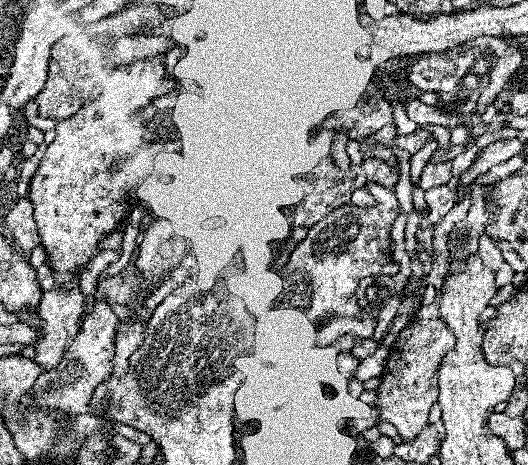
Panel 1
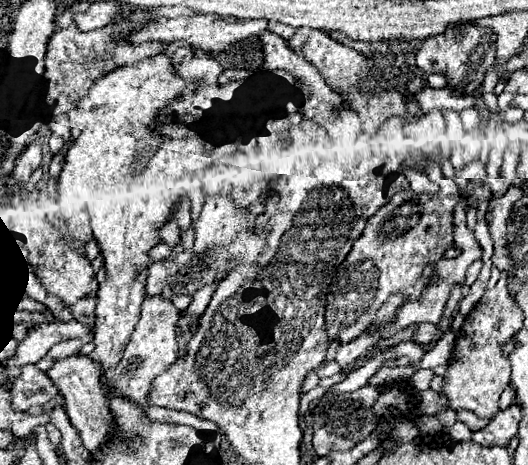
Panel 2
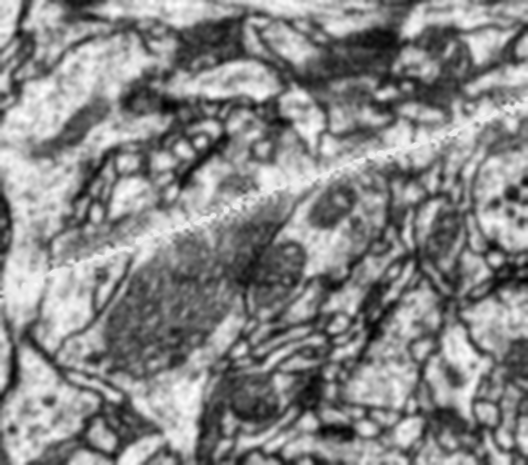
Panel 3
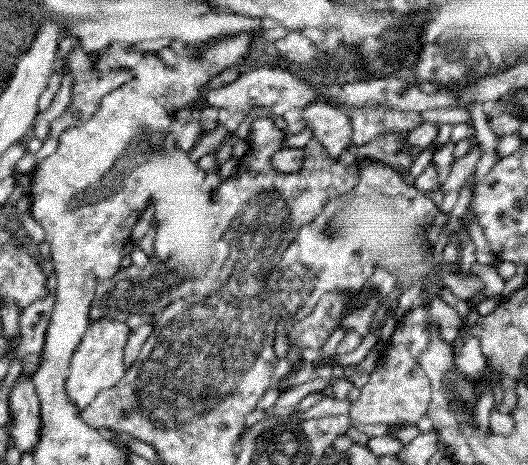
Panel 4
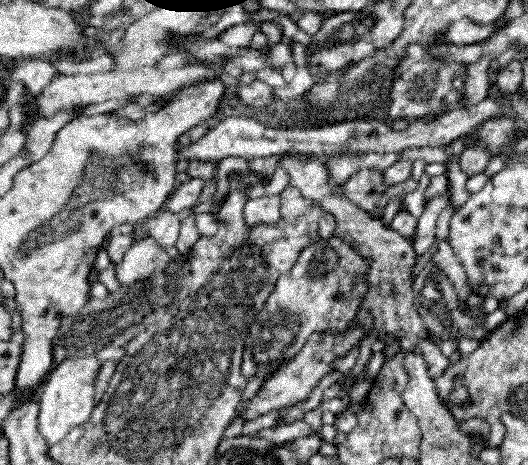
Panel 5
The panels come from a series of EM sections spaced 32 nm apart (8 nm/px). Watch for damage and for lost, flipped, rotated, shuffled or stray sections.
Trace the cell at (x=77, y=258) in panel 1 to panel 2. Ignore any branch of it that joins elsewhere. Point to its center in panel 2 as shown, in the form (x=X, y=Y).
(x=118, y=176)

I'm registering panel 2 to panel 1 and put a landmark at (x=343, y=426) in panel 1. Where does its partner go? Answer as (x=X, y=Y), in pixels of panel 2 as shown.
(x=418, y=412)

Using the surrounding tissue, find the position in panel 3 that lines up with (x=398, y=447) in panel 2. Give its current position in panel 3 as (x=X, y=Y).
(x=301, y=435)

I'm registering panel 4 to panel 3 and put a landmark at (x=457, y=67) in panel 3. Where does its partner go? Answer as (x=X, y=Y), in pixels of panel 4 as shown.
(x=476, y=70)

